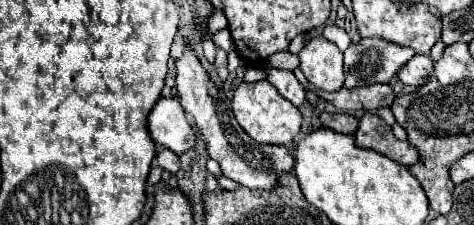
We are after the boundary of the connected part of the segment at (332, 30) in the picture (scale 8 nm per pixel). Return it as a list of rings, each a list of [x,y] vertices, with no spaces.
[[[324,26],[324,32],[322,32],[330,42],[334,42],[336,46],[348,46],[350,44],[350,38],[348,34],[344,32],[344,28],[338,28],[338,26]]]

